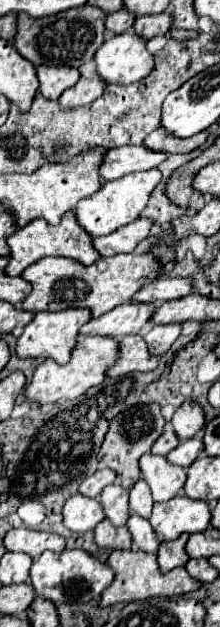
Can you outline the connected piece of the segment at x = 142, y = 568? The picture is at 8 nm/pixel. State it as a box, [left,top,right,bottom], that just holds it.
[100,550,202,608]

